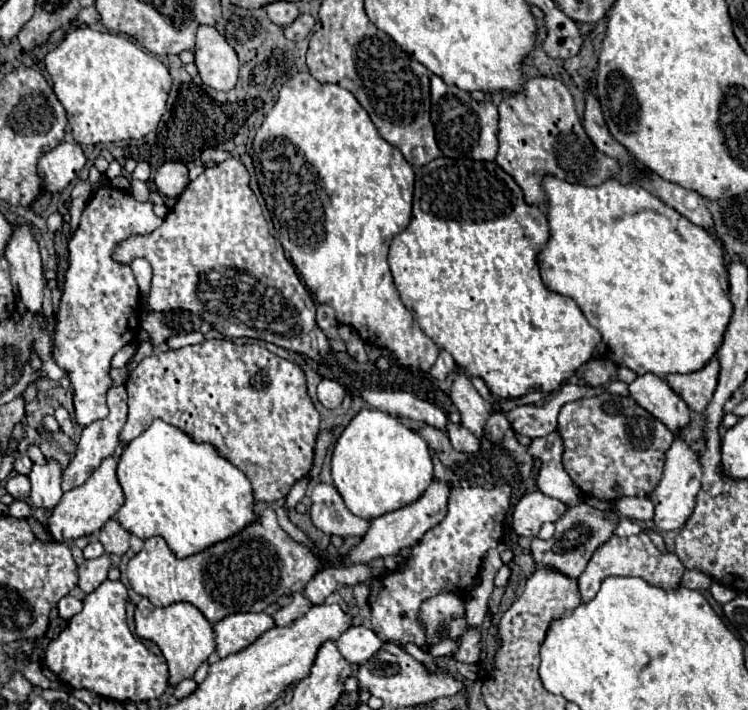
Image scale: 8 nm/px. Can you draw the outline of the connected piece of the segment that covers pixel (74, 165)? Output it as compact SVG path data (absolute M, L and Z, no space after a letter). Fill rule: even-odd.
M61 143L45 153L37 165L43 187L49 193L61 193L73 179L79 177L87 157L79 143Z

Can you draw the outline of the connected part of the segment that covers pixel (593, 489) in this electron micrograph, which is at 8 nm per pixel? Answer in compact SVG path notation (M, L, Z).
M601 393L567 403L559 413L559 433L565 443L563 467L587 495L607 501L619 497L647 497L663 477L665 451L675 435L631 397Z

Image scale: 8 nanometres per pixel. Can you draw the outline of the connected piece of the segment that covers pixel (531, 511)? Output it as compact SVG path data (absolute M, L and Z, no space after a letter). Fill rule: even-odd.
M533 491L519 499L513 511L513 531L523 537L537 537L543 523L555 523L569 507L541 491Z

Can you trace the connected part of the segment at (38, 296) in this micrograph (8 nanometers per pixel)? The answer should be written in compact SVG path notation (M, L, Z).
M13 225L13 235L5 247L5 259L11 267L15 297L33 313L41 311L43 301L43 267L37 241L27 225Z

